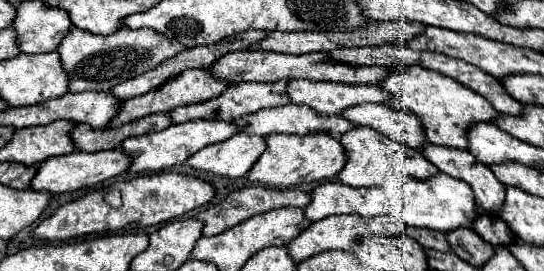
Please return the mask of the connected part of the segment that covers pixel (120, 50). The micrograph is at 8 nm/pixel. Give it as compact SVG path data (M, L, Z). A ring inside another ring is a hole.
M72 28L70 34L58 46L62 66L70 74L70 92L110 90L114 88L114 84L140 76L146 70L156 68L162 60L168 60L184 50L186 46L178 44L178 40L168 36L158 36L152 28L142 28L142 30L120 28L118 32L108 36L98 36L92 32L82 32L80 28Z

